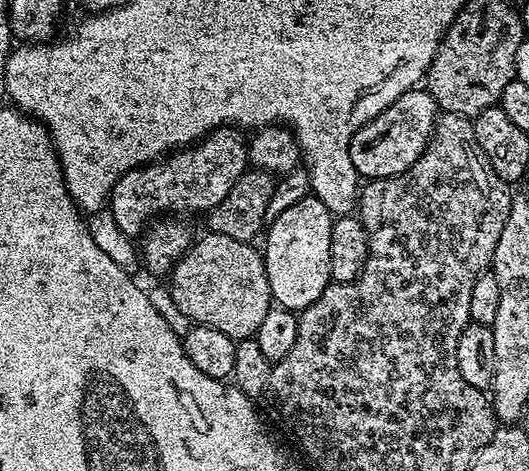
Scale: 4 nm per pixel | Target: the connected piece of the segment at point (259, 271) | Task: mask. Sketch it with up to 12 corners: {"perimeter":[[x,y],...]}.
{"perimeter":[[207,233],[169,273],[195,325],[250,340],[271,311],[260,248]]}

